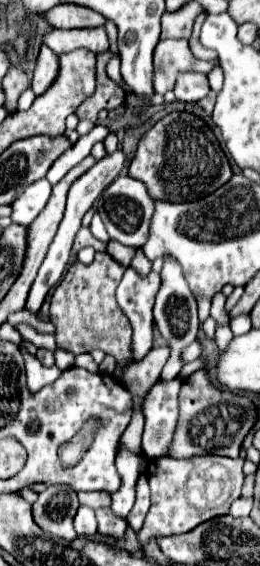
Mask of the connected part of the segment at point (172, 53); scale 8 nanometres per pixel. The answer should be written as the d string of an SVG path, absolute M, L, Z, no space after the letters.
M164 39L156 45L154 51L154 89L158 95L164 95L166 91L174 89L176 77L180 73L196 71L208 75L214 67L218 67L218 59L214 61L200 61L192 55L188 41L184 39Z

